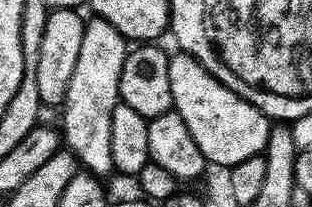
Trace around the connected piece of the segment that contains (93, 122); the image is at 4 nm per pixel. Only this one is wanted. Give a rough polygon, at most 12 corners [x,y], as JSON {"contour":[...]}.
{"contour":[[85,22],[59,117],[80,168],[114,172],[111,115],[127,39]]}

